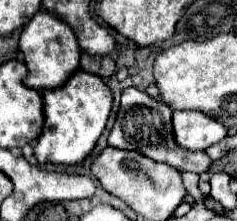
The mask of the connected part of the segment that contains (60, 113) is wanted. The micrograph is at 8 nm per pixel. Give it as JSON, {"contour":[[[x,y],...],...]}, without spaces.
{"contour":[[[76,70],[76,74],[72,74],[68,82],[64,82],[64,86],[60,86],[60,90],[42,90],[42,98],[44,98],[44,126],[34,146],[38,162],[66,166],[80,164],[90,154],[90,150],[94,148],[98,136],[106,126],[112,108],[112,92],[108,84],[96,74]]]}

